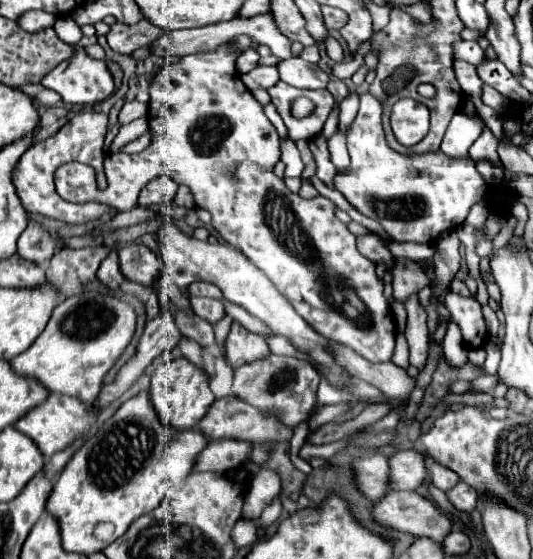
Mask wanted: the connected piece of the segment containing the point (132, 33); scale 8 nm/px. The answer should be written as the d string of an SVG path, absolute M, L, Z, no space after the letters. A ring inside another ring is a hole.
M142 19L142 23L138 25L122 25L122 23L112 25L106 39L116 53L132 55L138 47L154 43L154 39L158 39L160 35L162 35L160 27L152 27L148 19Z

